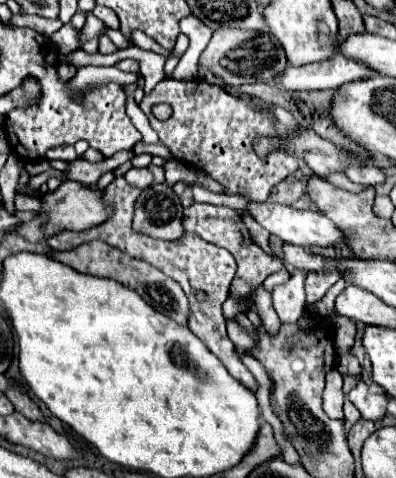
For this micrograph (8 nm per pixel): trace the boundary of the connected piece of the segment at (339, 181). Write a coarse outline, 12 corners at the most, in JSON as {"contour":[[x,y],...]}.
{"contour":[[333,173],[327,180],[337,187],[358,193],[366,188],[354,184],[344,173]]}

